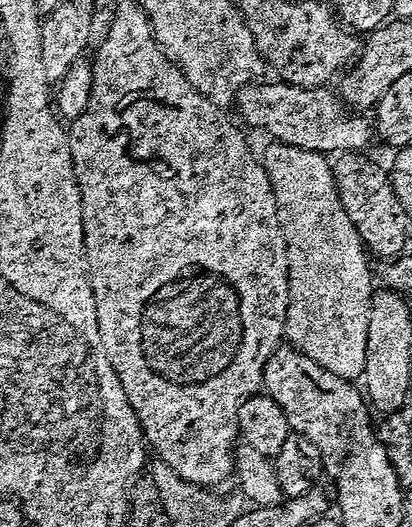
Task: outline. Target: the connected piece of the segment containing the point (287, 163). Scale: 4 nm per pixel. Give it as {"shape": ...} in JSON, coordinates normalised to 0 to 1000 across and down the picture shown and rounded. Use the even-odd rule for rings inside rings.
{"shape":[[[677,269],[653,271],[653,281],[636,288],[636,309],[646,330],[655,338],[655,353],[670,364],[670,398],[680,404],[680,427],[689,431],[689,450],[699,461],[699,602],[689,613],[694,645],[718,664],[728,666],[745,679],[757,679],[772,694],[782,694],[803,710],[816,710],[823,717],[862,723],[881,715],[888,694],[888,619],[893,617],[893,577],[903,571],[908,552],[908,516],[893,510],[896,480],[881,463],[874,461],[874,446],[859,436],[830,383],[820,376],[816,359],[816,328],[799,298],[782,288],[762,285],[733,285],[723,277],[682,273]]]}

